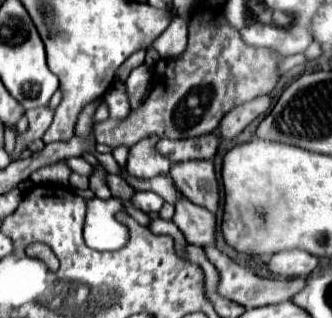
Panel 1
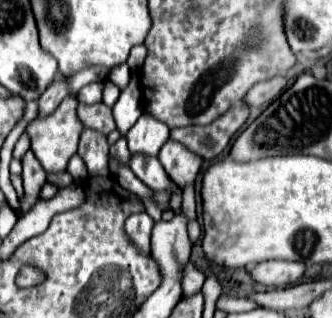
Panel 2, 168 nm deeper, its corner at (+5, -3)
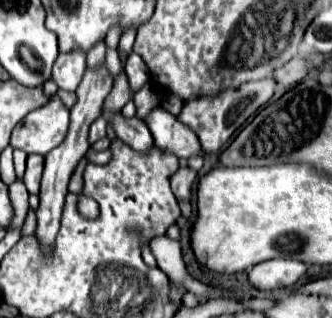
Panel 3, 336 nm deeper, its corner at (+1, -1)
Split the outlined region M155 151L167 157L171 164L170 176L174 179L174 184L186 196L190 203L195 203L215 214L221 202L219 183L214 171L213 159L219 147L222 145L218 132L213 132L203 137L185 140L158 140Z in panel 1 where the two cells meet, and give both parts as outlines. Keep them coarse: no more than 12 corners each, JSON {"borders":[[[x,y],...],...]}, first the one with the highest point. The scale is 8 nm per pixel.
{"borders":[[[218,132],[185,140],[158,140],[155,151],[171,165],[213,160]],[[213,160],[175,163],[169,174],[190,203],[215,214]]]}

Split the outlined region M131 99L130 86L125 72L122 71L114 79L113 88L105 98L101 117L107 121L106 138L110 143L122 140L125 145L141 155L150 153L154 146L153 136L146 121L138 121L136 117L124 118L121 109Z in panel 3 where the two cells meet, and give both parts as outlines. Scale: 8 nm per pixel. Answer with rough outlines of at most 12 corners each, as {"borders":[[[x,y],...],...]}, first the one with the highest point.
{"borders":[[[125,72],[114,79],[105,98],[101,117],[107,121],[106,138],[110,143],[118,136],[112,118],[131,99]],[[112,118],[118,140],[134,153],[152,151],[153,136],[146,121]]]}

